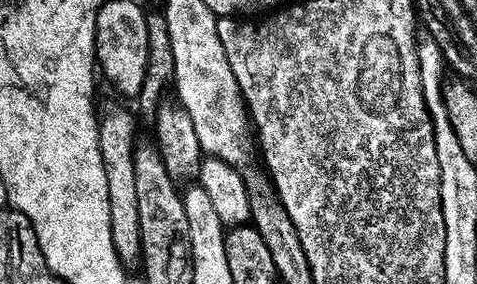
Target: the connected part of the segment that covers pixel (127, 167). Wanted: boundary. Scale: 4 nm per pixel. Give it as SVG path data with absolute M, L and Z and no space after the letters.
M114 101L101 102L98 113L98 142L100 159L104 159L104 175L108 178L108 207L112 223L112 243L118 258L124 263L137 262L140 257L141 239L139 212L136 203L135 168L133 151L136 144L134 137L135 114L130 114L122 105Z

